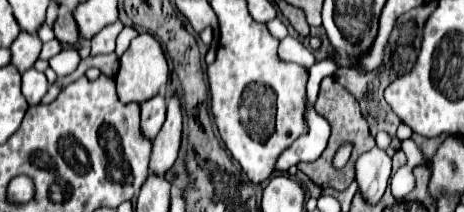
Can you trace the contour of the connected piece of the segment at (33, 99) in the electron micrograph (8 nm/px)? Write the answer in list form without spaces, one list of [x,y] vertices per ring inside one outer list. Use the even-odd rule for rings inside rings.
[[[29,68],[23,74],[23,96],[27,98],[29,106],[35,106],[41,102],[41,98],[47,94],[49,82],[43,72],[37,72],[35,68]]]

